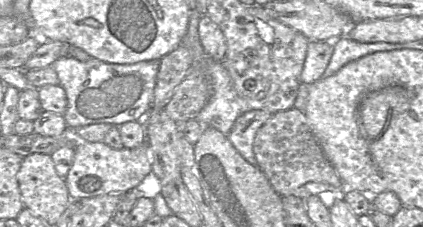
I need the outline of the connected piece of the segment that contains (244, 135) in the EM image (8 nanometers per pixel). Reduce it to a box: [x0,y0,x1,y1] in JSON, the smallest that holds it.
[228,110,272,166]

